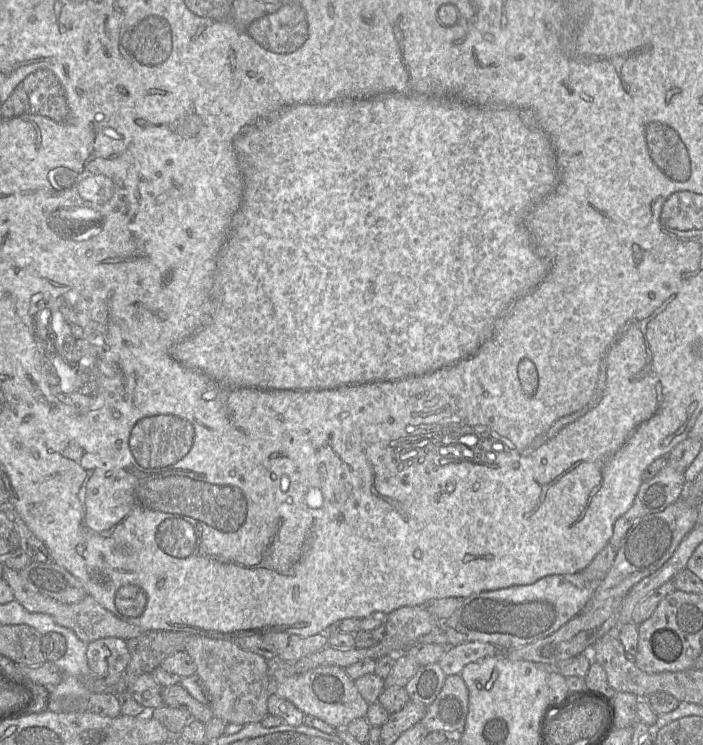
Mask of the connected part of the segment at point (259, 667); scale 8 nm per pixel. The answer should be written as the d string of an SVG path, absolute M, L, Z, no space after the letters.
M189 634L184 651L194 660L196 673L208 695L213 716L226 723L245 725L261 722L267 715L267 700L272 693L271 662L262 655L239 647L234 640Z

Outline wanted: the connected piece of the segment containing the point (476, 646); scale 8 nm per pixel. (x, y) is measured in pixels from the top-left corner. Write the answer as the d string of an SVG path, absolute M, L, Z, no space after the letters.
M481 641L466 642L447 647L438 664L447 676L459 675L467 664L494 656L499 652L502 651L491 643Z

